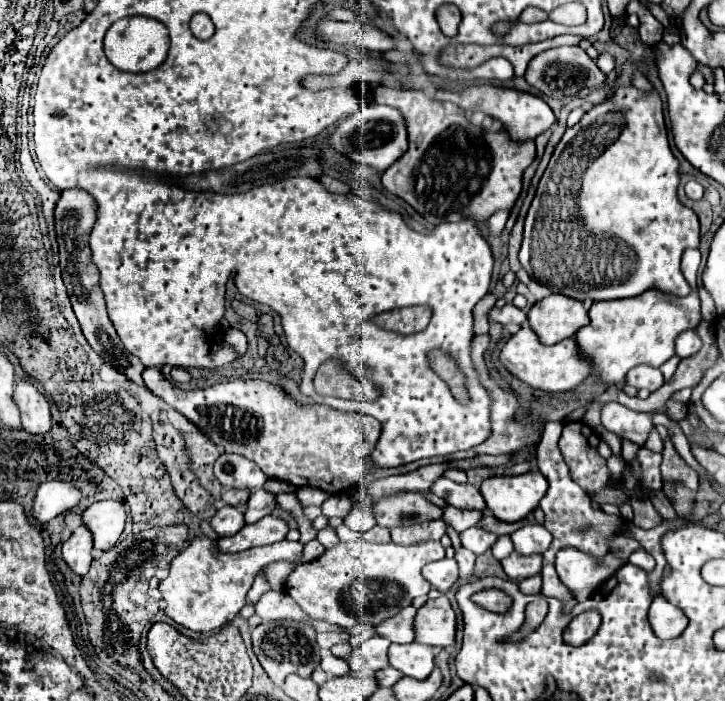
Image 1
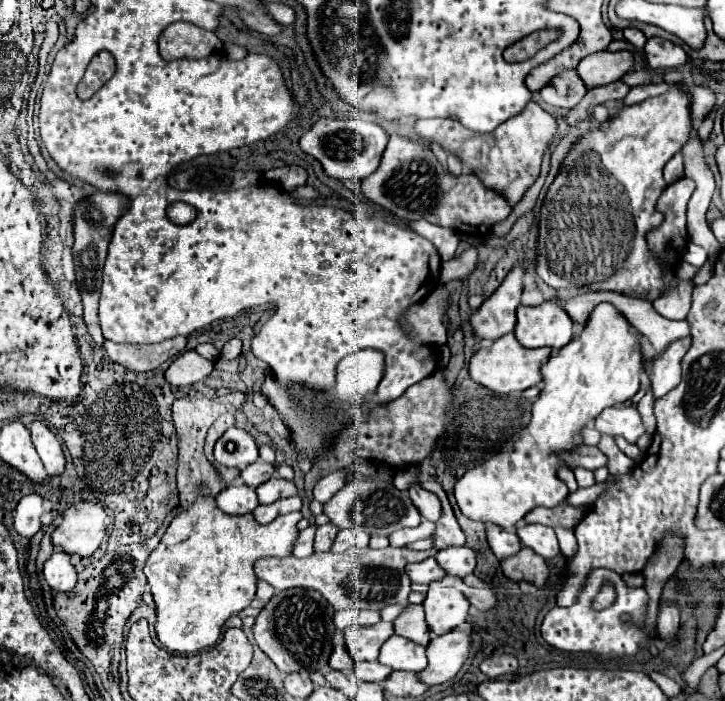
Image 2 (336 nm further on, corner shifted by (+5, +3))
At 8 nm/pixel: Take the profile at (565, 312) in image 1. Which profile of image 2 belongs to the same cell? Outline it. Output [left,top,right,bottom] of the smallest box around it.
[515,301,573,347]

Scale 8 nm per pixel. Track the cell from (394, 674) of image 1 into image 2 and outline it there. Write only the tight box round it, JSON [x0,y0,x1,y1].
[355,661,393,683]

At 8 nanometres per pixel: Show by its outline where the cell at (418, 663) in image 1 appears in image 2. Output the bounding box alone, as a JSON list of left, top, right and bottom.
[379,635,427,673]

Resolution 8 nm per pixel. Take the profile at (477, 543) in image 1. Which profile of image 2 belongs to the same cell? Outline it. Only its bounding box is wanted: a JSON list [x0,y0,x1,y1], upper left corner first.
[435,547,477,577]

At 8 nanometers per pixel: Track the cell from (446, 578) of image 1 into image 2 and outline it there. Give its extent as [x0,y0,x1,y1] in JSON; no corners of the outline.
[407,557,447,583]

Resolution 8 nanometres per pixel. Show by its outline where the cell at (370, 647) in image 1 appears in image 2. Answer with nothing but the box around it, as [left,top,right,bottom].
[345,621,393,661]

